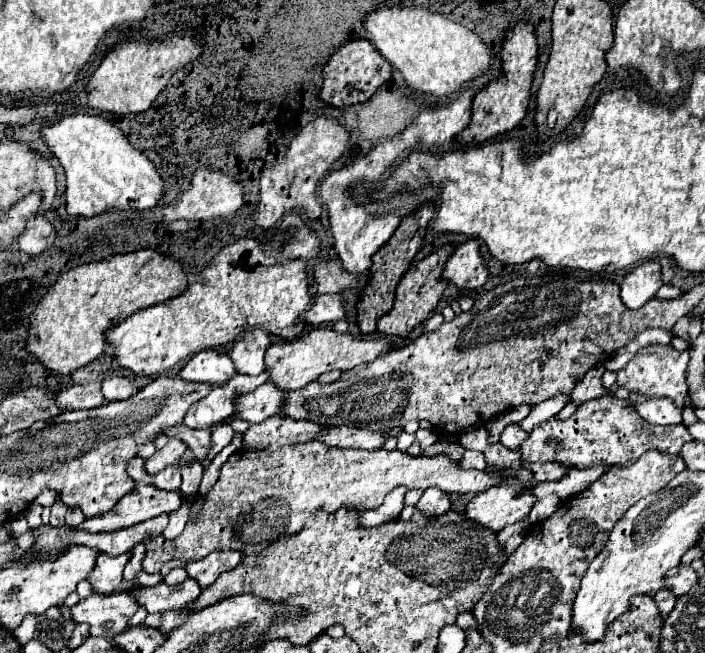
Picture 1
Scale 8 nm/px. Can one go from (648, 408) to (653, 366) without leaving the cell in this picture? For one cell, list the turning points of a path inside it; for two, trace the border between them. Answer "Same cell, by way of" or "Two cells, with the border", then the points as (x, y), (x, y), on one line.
Two cells, with the border (631, 394), (635, 393), (636, 395), (647, 398), (663, 397), (666, 399), (671, 399), (674, 402), (674, 405), (678, 407), (678, 409), (683, 409)

